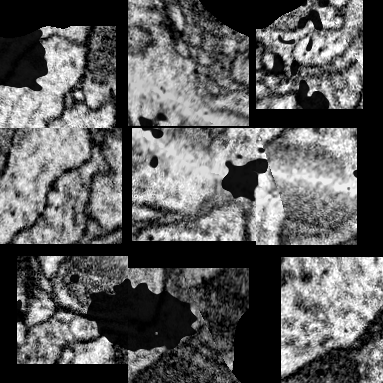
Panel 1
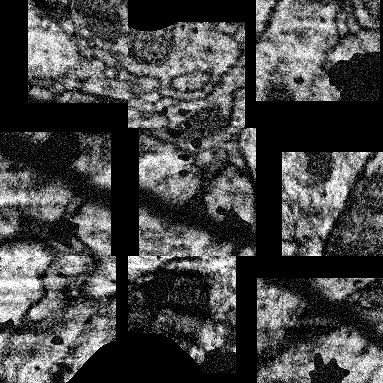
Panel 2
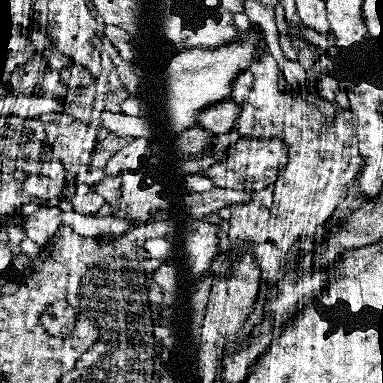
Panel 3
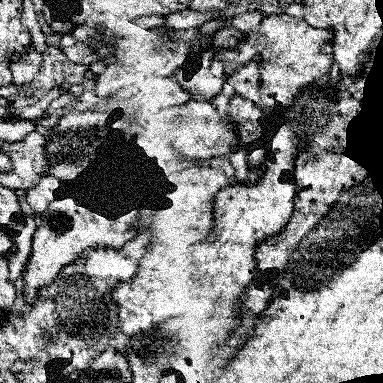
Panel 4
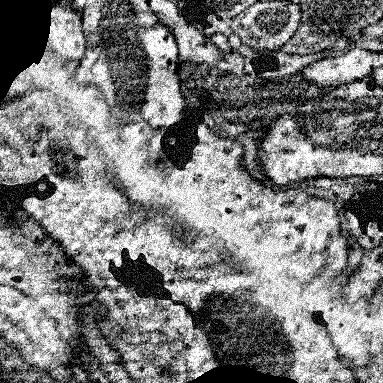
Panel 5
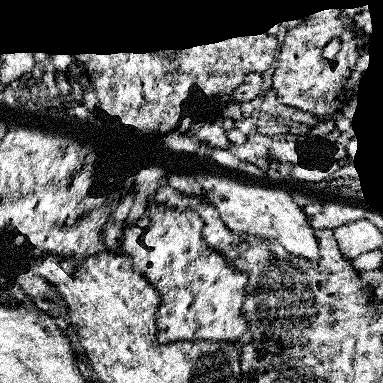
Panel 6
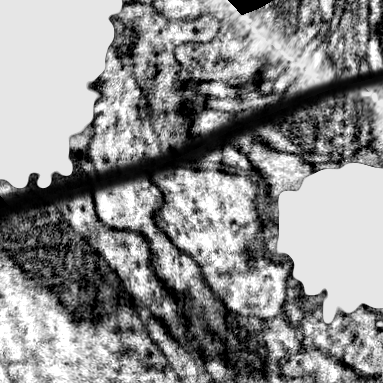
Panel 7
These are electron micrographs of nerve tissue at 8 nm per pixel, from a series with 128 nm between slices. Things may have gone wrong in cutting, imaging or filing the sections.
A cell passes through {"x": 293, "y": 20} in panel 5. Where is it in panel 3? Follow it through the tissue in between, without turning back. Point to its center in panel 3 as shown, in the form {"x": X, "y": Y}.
{"x": 117, "y": 36}

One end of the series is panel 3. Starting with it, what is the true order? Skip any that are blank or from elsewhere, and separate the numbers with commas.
3, 6, 4, 7, 1, 2, 5

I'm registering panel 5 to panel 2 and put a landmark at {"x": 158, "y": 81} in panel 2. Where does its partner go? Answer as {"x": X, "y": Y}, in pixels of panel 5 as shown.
{"x": 248, "y": 23}

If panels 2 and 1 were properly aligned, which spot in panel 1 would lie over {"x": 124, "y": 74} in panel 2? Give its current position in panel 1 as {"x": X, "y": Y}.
{"x": 224, "y": 95}

